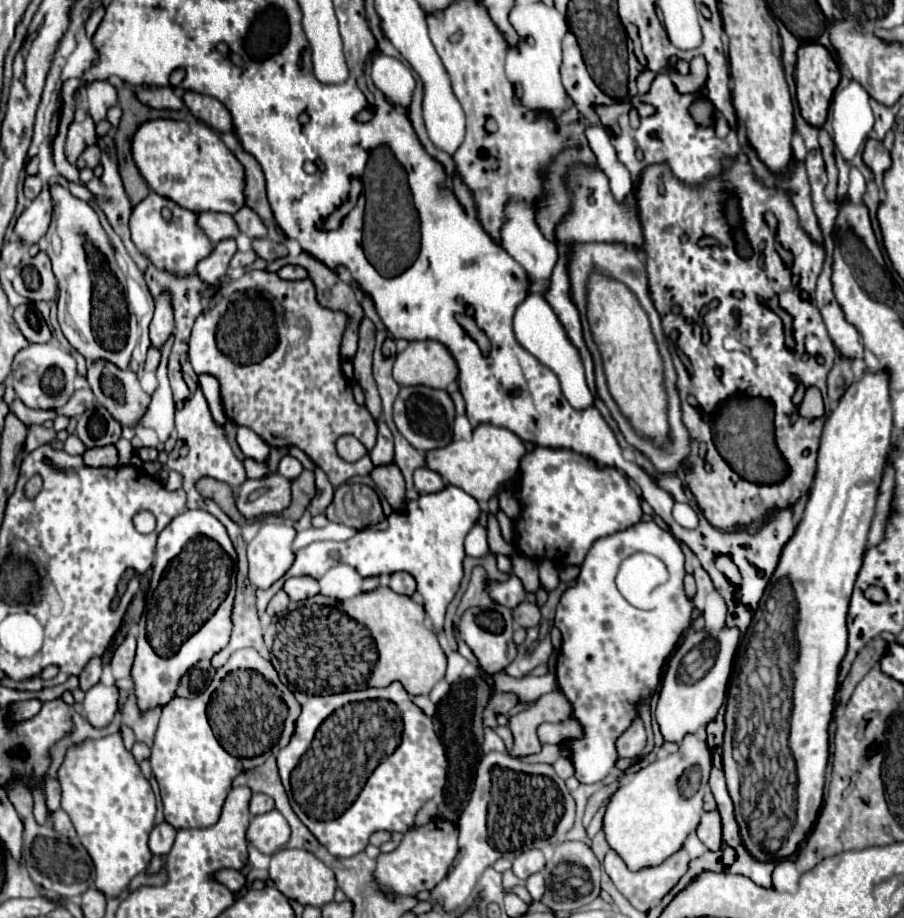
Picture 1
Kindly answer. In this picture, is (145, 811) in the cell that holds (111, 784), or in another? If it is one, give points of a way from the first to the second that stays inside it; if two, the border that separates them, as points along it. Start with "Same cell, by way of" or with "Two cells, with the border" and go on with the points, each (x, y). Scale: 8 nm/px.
Same cell, by way of (132, 800), (140, 815)

